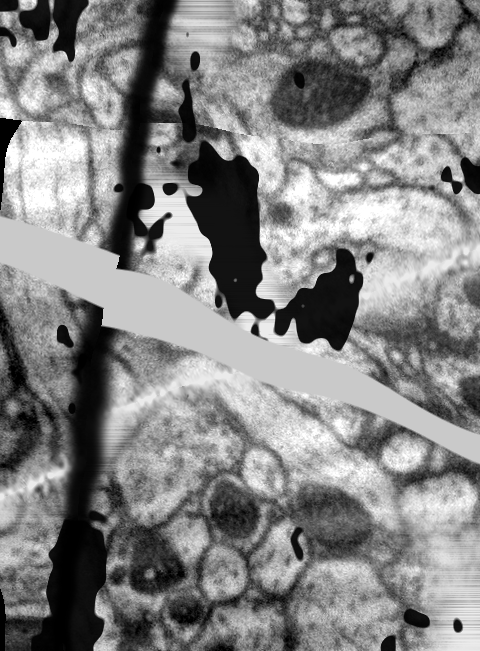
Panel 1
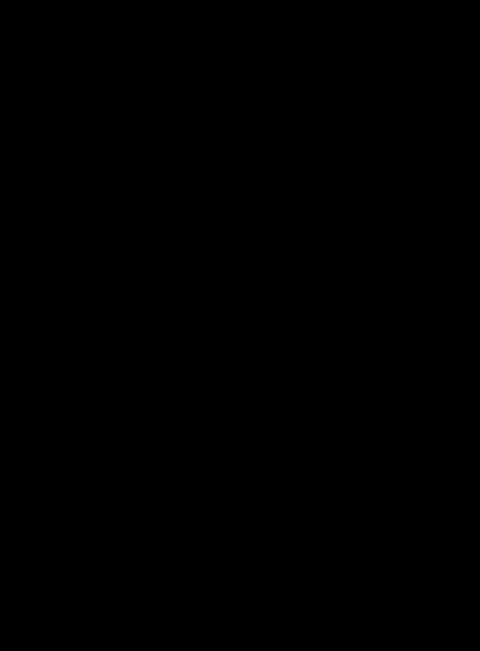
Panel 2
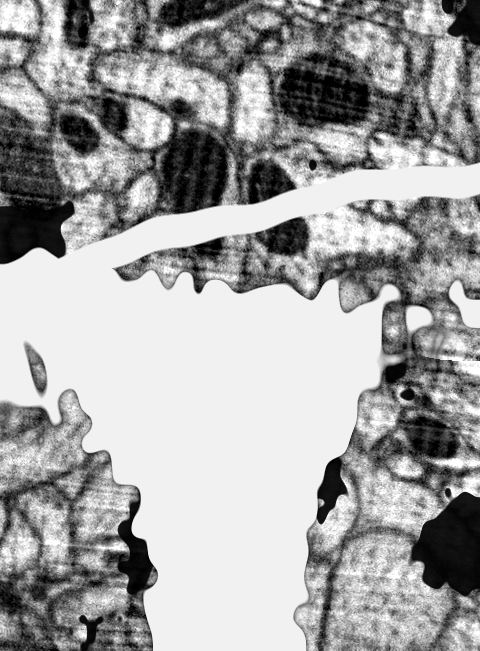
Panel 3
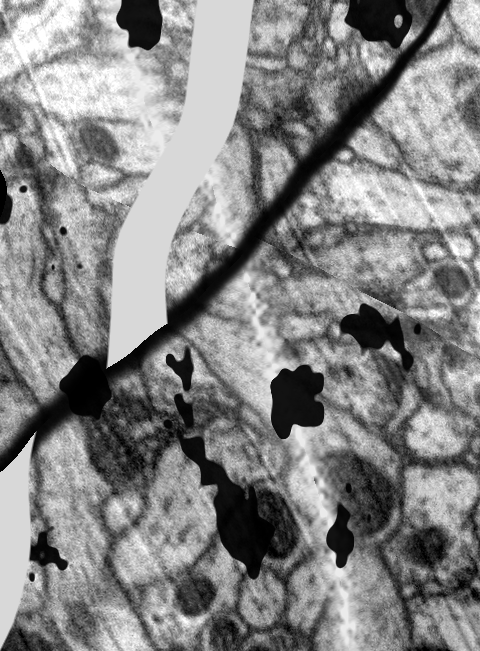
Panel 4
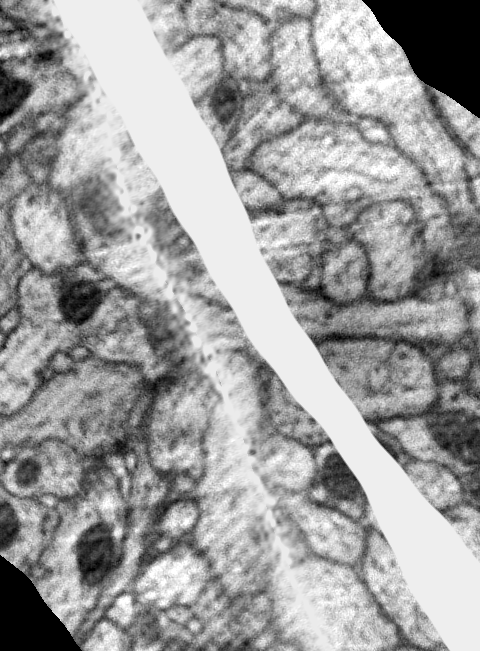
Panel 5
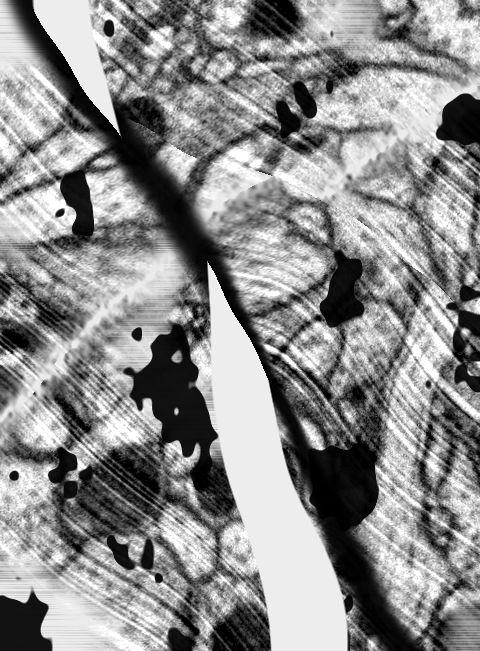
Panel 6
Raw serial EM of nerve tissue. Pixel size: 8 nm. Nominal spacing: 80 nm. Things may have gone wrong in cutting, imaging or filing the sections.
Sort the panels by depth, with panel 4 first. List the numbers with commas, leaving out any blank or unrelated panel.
4, 6, 1, 5, 3

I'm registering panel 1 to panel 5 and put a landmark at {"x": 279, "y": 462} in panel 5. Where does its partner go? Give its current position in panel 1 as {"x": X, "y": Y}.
{"x": 269, "y": 461}

